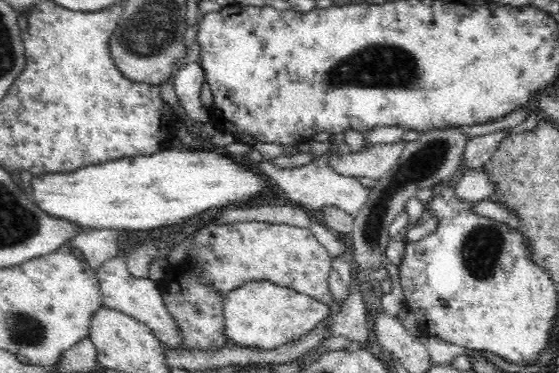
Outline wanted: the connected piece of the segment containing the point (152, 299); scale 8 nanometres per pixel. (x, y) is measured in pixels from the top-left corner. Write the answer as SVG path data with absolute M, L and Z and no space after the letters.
M119 256L112 257L97 268L97 280L102 294L102 305L110 309L123 311L123 314L133 317L153 330L153 334L163 343L165 349L185 349L183 338L176 326L175 320L169 314L163 302L159 283L146 277L133 276L127 268L127 260Z

